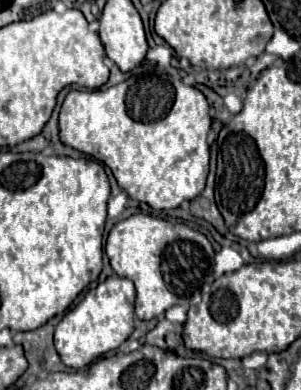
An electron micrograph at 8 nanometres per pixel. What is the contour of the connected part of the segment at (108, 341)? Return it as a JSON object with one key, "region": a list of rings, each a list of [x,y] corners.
{"region":[[[112,274],[66,312],[54,330],[54,344],[62,362],[70,368],[84,368],[102,354],[118,348],[134,330],[134,298],[136,290],[128,278]]]}

